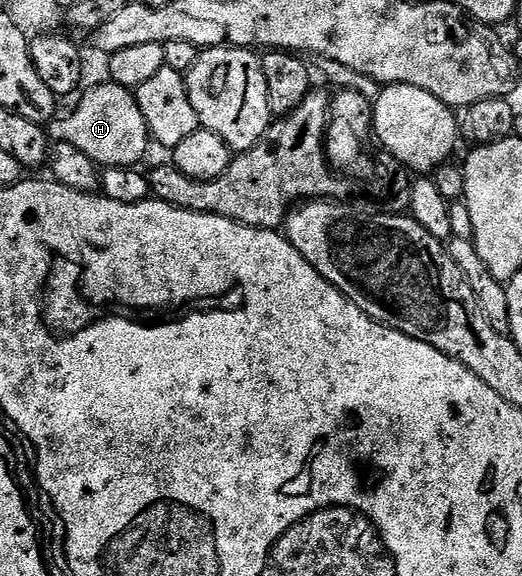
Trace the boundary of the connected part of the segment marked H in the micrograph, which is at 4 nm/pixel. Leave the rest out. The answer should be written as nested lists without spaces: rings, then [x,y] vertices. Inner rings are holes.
[[[104,82],[105,84],[99,84],[91,89],[89,89],[79,100],[75,110],[67,115],[65,118],[63,116],[56,117],[47,128],[47,134],[49,138],[54,142],[65,142],[69,143],[72,146],[75,146],[77,150],[81,150],[85,156],[87,156],[90,160],[92,160],[96,165],[106,168],[106,167],[134,167],[138,165],[141,161],[139,161],[145,154],[147,150],[147,146],[150,147],[151,137],[149,131],[146,126],[146,119],[143,118],[142,111],[139,110],[138,102],[136,100],[136,95],[125,87],[121,87],[118,84],[114,84],[112,82]]]

